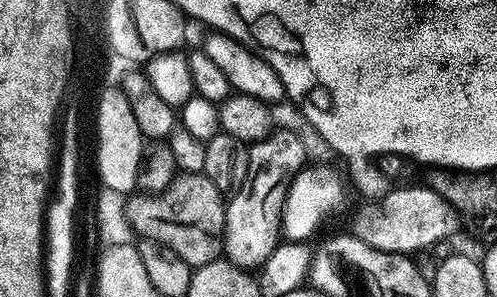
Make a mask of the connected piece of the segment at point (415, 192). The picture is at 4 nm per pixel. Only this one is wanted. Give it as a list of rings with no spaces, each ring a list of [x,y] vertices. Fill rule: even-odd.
[[[412,184],[396,186],[388,194],[386,192],[381,197],[380,206],[370,204],[364,207],[350,226],[355,237],[379,251],[410,256],[418,250],[431,249],[436,242],[453,235],[458,219],[446,200],[430,186],[408,185]]]

